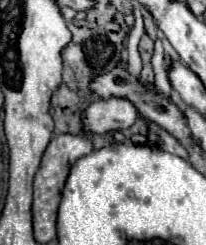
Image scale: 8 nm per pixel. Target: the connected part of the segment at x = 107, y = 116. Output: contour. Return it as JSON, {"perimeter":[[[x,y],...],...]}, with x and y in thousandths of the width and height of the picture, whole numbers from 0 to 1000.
{"perimeter":[[[529,400],[529,408],[451,408],[403,473],[403,531],[442,547],[519,547],[558,531],[626,522],[675,482],[655,433],[597,400]]]}

